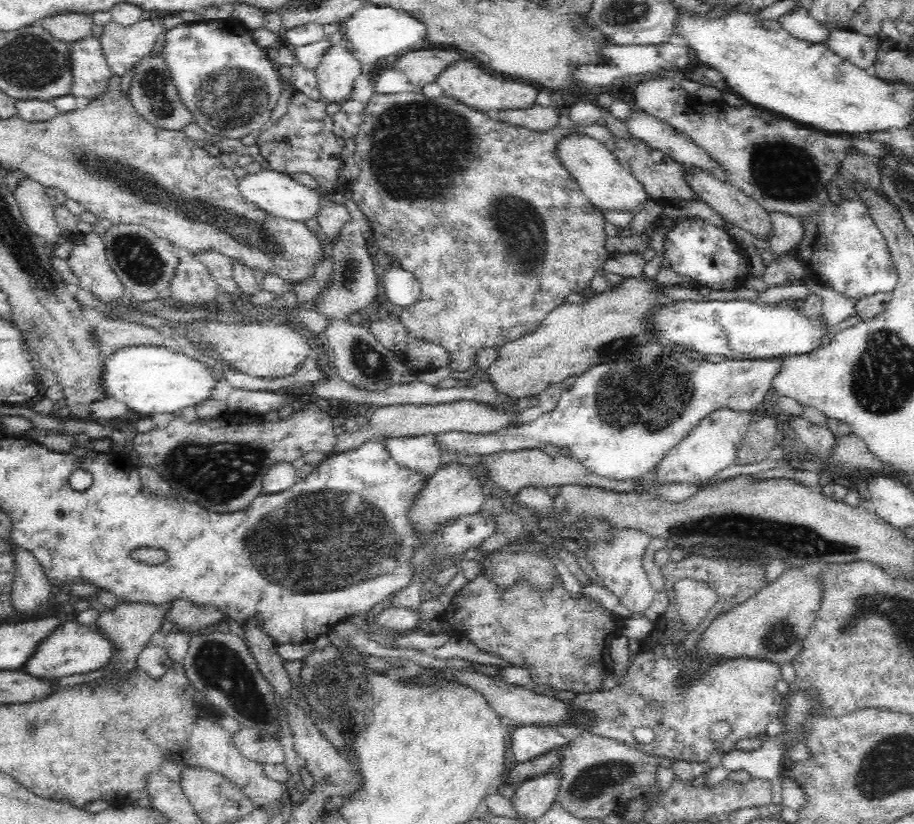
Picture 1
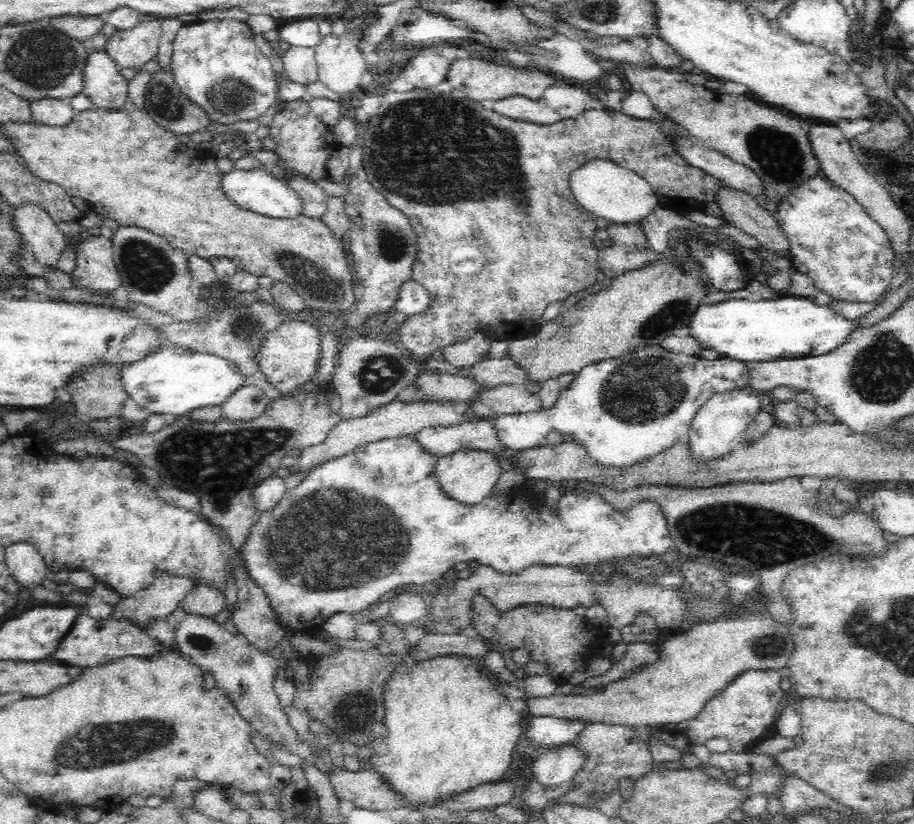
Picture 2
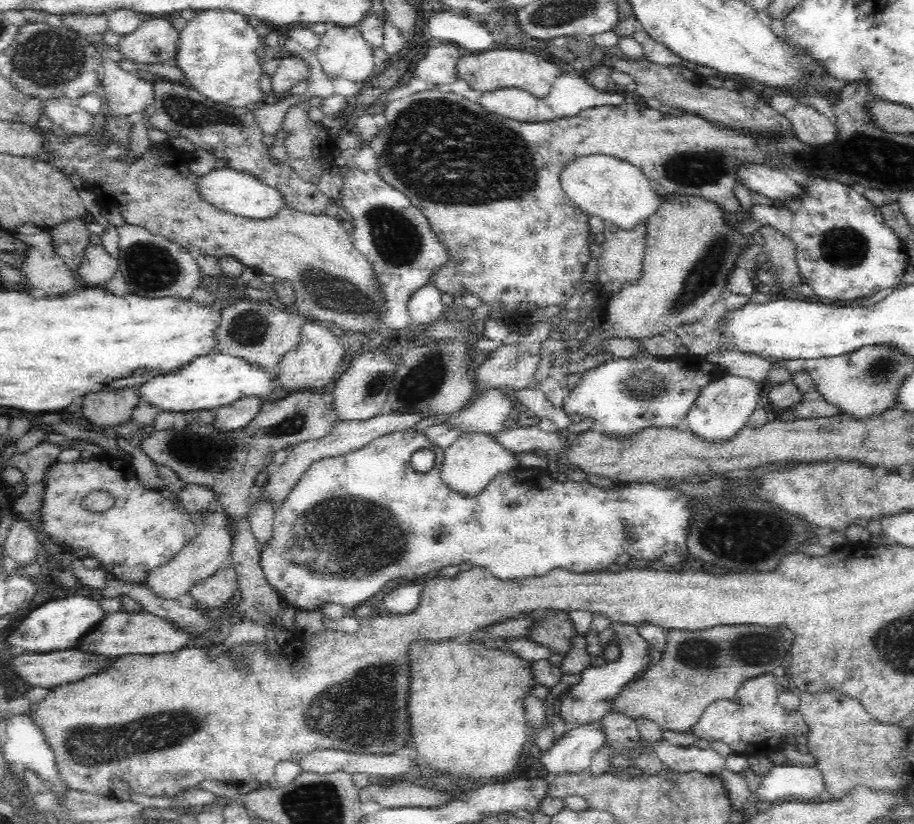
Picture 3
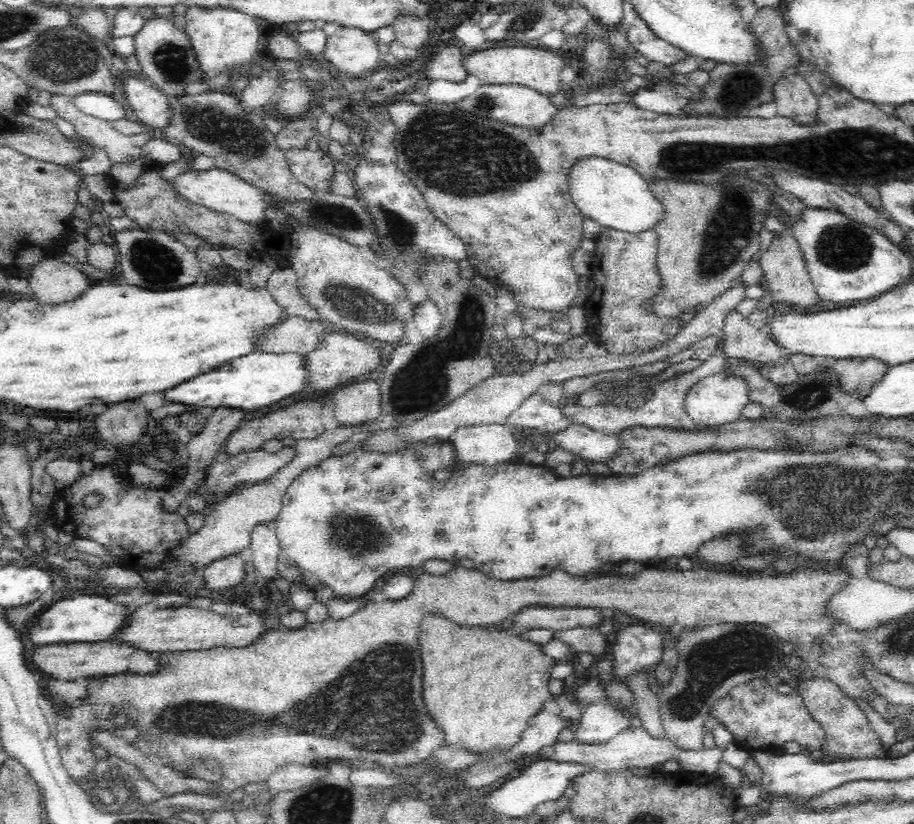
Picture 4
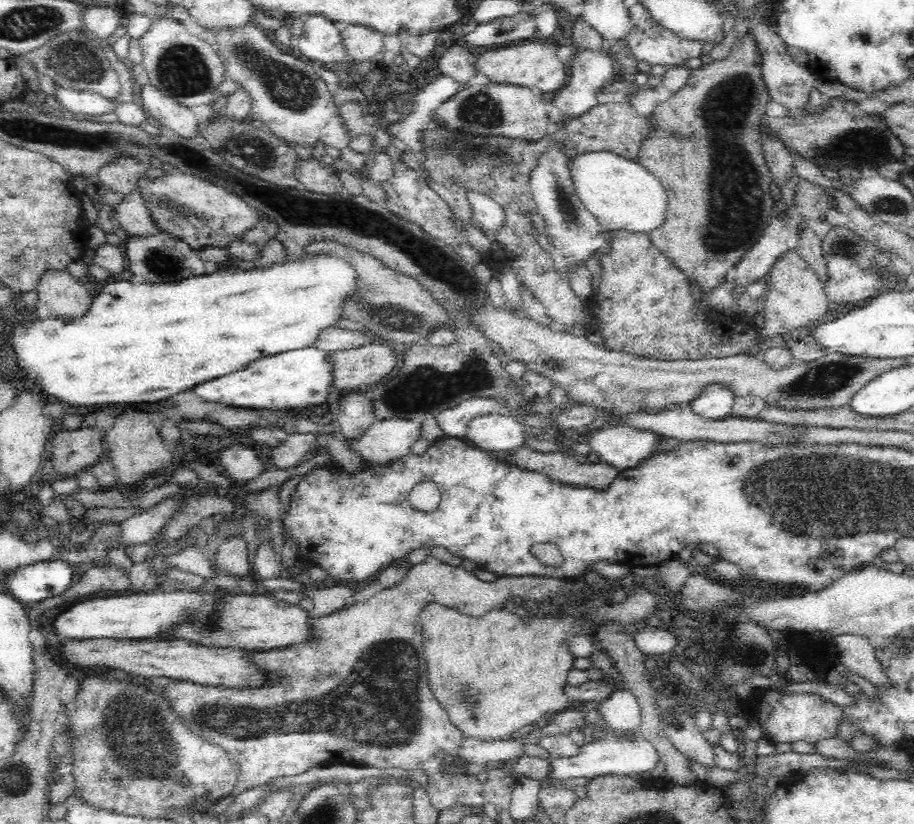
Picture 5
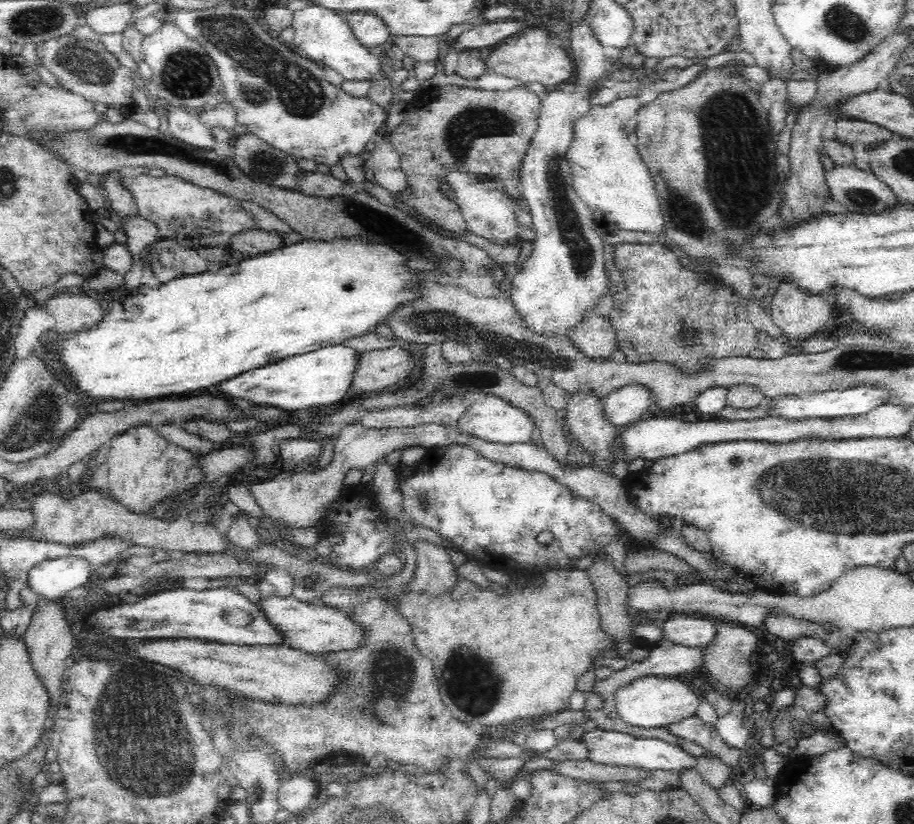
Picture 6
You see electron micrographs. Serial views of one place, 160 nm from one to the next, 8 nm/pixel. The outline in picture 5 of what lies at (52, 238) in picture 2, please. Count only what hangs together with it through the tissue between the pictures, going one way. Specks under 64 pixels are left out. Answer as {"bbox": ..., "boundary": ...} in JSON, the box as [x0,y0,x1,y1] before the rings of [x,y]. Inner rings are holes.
{"bbox":[36,270,93,318],"boundary":[[[64,270],[46,272],[40,278],[36,291],[39,302],[47,308],[51,318],[82,318],[92,306],[93,294],[89,292],[89,287]]]}

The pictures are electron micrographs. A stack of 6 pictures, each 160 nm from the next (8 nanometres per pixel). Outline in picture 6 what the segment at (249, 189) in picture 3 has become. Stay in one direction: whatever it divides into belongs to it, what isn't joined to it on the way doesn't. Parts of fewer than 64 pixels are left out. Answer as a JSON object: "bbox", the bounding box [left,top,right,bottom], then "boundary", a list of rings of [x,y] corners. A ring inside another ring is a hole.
{"bbox":[119,173,256,251],"boundary":[[[120,173],[119,186],[126,190],[139,206],[139,214],[155,224],[160,239],[178,243],[185,249],[197,251],[202,247],[228,249],[233,234],[256,229],[256,216],[240,205],[240,200],[202,188],[175,176],[152,177],[141,174],[124,176]]]}

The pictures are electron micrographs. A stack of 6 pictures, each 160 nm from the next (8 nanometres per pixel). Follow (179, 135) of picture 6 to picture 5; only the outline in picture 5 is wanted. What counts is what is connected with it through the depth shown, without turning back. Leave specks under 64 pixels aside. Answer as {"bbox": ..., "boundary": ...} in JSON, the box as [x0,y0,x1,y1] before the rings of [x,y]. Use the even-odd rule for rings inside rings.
{"bbox":[137,83,202,139],"boundary":[[[150,83],[137,89],[140,90],[144,110],[159,125],[162,124],[177,131],[177,134],[180,134],[182,138],[200,139],[202,123],[190,108],[182,106],[169,96],[164,96],[162,92],[154,88]]]}

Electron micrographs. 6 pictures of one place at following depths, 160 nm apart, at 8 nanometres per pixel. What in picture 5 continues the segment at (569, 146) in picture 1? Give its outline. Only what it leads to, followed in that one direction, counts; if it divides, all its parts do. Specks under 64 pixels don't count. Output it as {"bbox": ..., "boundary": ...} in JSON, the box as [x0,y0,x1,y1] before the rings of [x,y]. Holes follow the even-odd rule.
{"bbox":[569,149,668,233],"boundary":[[[598,149],[569,158],[570,177],[577,196],[606,231],[649,233],[664,220],[668,198],[658,177],[634,159],[610,149]]]}

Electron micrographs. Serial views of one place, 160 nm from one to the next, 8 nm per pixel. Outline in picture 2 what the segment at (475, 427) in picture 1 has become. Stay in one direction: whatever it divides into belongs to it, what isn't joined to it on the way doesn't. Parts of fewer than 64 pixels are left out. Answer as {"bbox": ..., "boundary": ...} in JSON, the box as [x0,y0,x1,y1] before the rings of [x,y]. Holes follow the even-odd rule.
{"bbox":[286,400,486,488],"boundary":[[[394,400],[391,404],[384,406],[380,411],[375,411],[369,416],[360,419],[340,420],[334,428],[330,430],[322,444],[316,446],[308,446],[302,448],[300,456],[296,458],[294,472],[292,476],[286,477],[286,485],[288,488],[295,486],[304,480],[312,468],[316,468],[319,464],[328,460],[350,454],[356,448],[371,444],[378,440],[386,440],[390,437],[402,435],[414,435],[427,426],[448,426],[454,424],[462,424],[462,422],[470,422],[470,420],[486,420],[486,416],[474,417],[474,415],[464,415],[455,412],[454,404],[451,401],[442,403],[432,402],[432,400],[415,401],[412,403],[402,403]]]}

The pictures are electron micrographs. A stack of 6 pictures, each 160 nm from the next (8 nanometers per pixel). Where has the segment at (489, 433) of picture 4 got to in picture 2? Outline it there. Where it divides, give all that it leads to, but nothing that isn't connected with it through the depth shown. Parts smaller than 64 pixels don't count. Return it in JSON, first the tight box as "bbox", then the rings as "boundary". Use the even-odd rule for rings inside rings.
{"bbox":[436,450,500,505],"boundary":[[[458,450],[450,456],[439,458],[436,466],[438,484],[450,497],[466,504],[473,505],[486,498],[494,490],[498,478],[500,478],[500,462],[498,458],[486,450]]]}

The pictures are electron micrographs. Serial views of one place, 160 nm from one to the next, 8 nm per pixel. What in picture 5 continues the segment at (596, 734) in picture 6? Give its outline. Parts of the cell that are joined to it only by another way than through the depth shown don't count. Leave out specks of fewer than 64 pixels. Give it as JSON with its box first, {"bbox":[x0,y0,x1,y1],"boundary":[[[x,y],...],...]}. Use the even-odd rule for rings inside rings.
{"bbox":[550,731,660,780],"boundary":[[[611,731],[598,733],[592,744],[584,743],[574,756],[550,759],[552,767],[554,767],[552,777],[562,780],[604,775],[634,775],[637,777],[642,772],[652,770],[658,760],[660,757],[652,742],[639,736],[632,739],[628,739],[626,736],[614,736]]]}

